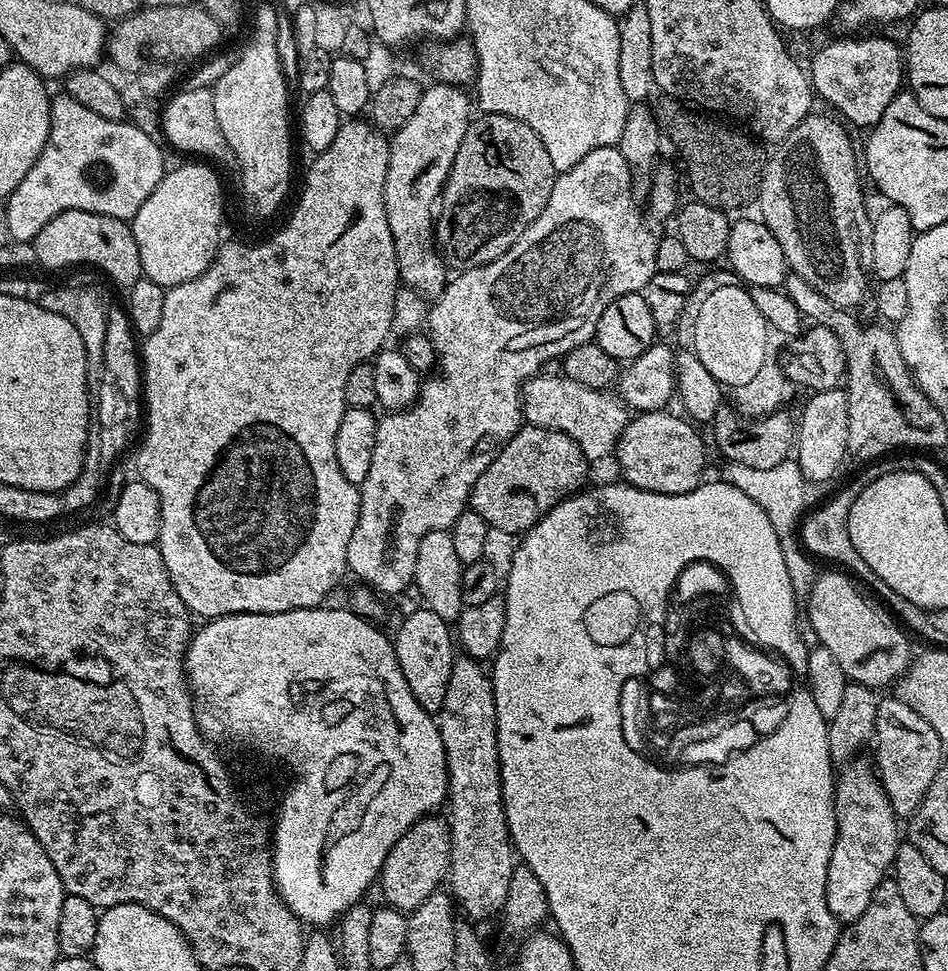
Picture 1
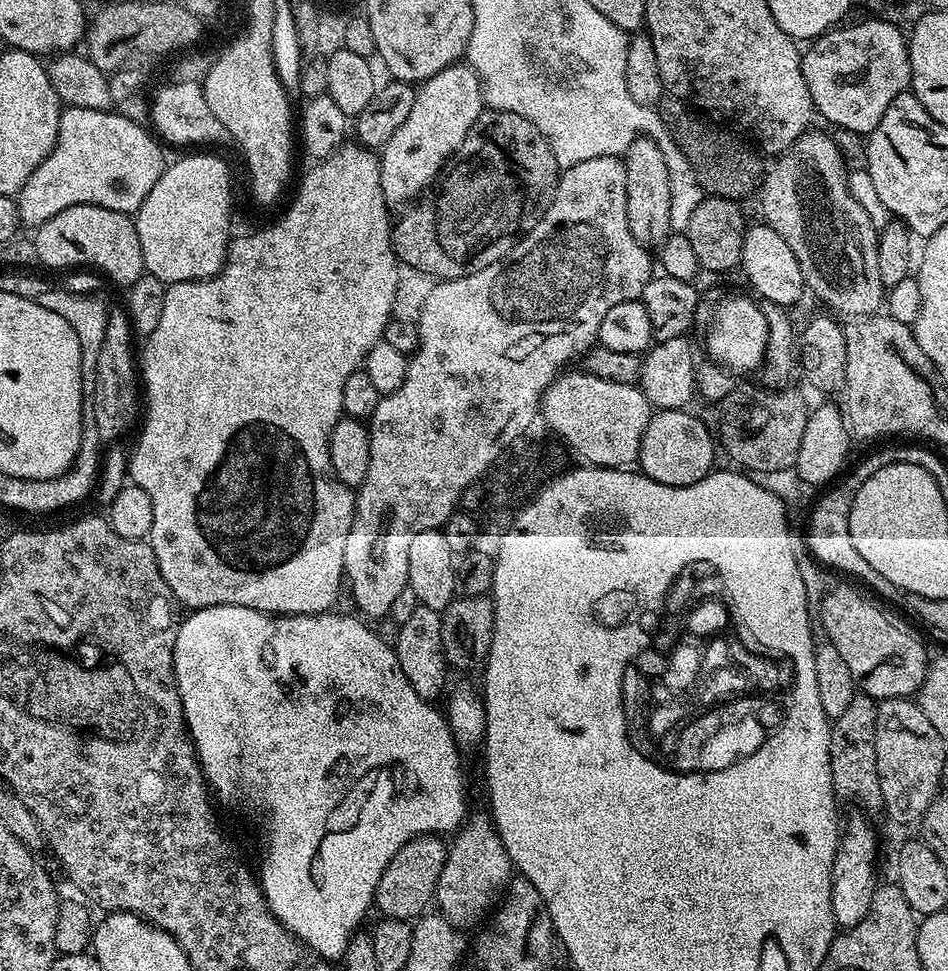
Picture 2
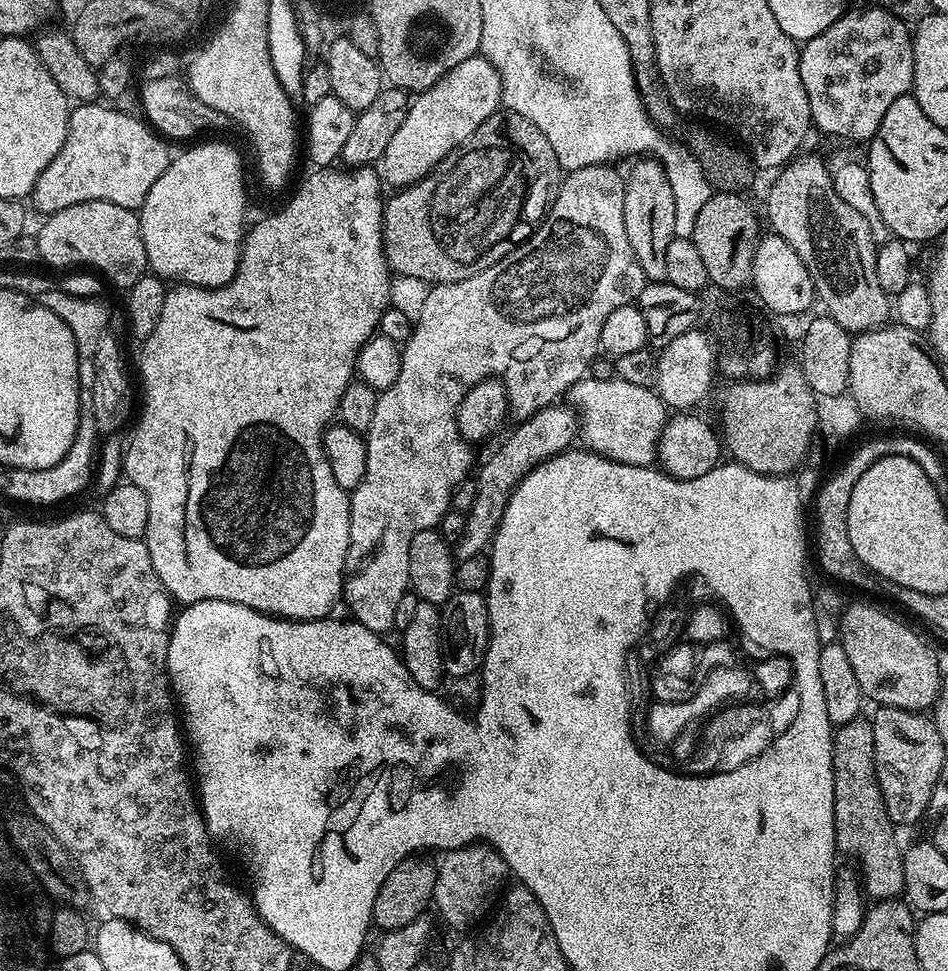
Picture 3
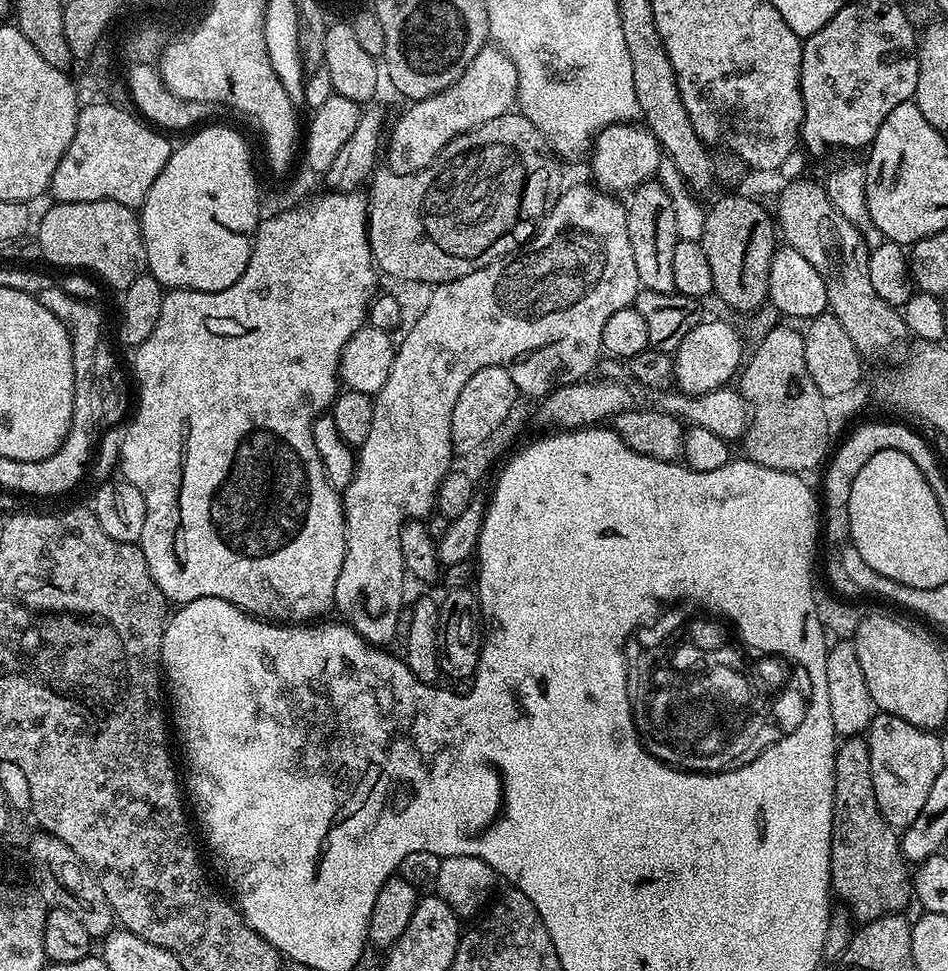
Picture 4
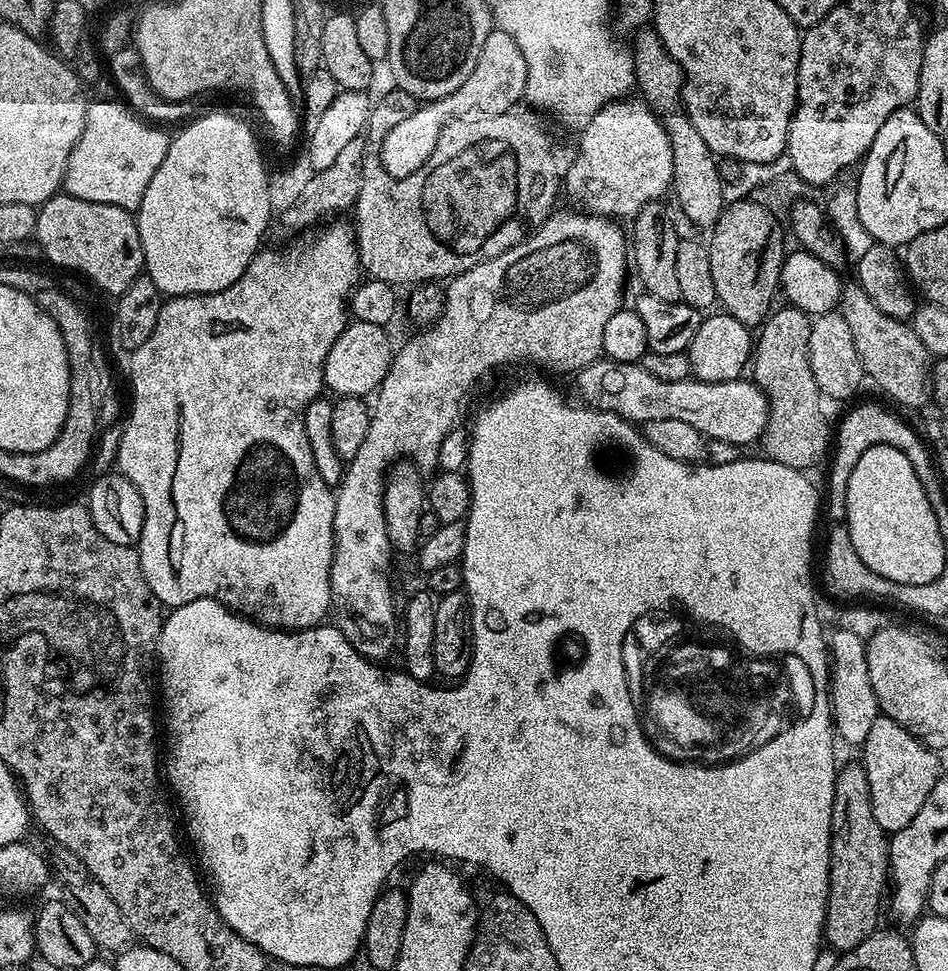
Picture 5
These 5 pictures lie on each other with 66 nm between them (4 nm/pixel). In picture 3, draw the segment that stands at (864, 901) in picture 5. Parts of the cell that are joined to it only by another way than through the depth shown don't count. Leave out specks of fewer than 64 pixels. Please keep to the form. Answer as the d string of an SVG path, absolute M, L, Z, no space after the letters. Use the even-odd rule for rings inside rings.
M857 718L833 731L832 765L836 851L841 857L849 856L853 860L851 863L858 869L865 897L873 901L897 899L904 891L902 848L896 845L897 829L886 814L882 790L878 786L871 719Z

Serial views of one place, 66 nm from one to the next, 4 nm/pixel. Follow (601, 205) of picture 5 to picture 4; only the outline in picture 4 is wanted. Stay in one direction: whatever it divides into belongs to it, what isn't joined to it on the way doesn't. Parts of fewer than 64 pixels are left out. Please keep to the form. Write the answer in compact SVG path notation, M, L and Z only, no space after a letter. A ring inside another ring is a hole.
M636 122L611 124L603 128L590 149L595 187L609 194L631 194L639 184L651 181L660 171L662 149L647 127Z

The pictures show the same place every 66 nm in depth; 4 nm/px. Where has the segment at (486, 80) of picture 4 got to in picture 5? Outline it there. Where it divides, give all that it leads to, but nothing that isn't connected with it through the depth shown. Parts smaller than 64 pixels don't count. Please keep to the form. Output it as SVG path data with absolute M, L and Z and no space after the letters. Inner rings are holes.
M493 30L482 46L482 54L478 54L474 70L470 70L470 78L466 78L466 82L462 82L462 86L458 86L454 94L413 107L389 127L393 128L385 134L384 141L378 144L380 161L396 180L414 174L414 170L421 168L430 158L430 154L434 154L438 134L442 134L449 120L472 118L477 114L497 116L503 112L511 112L517 107L516 103L524 100L525 86L526 60L522 58L522 50L518 50L518 42L514 42L510 34Z

